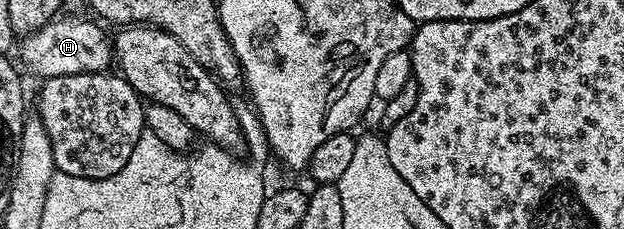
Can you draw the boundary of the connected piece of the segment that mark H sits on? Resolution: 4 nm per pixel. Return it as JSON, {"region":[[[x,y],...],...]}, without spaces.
{"region":[[[55,19],[47,23],[37,33],[29,33],[21,38],[22,65],[30,73],[35,73],[39,79],[49,77],[80,75],[84,72],[104,73],[112,65],[112,41],[101,29],[103,26],[97,20],[72,21],[70,19]]]}

